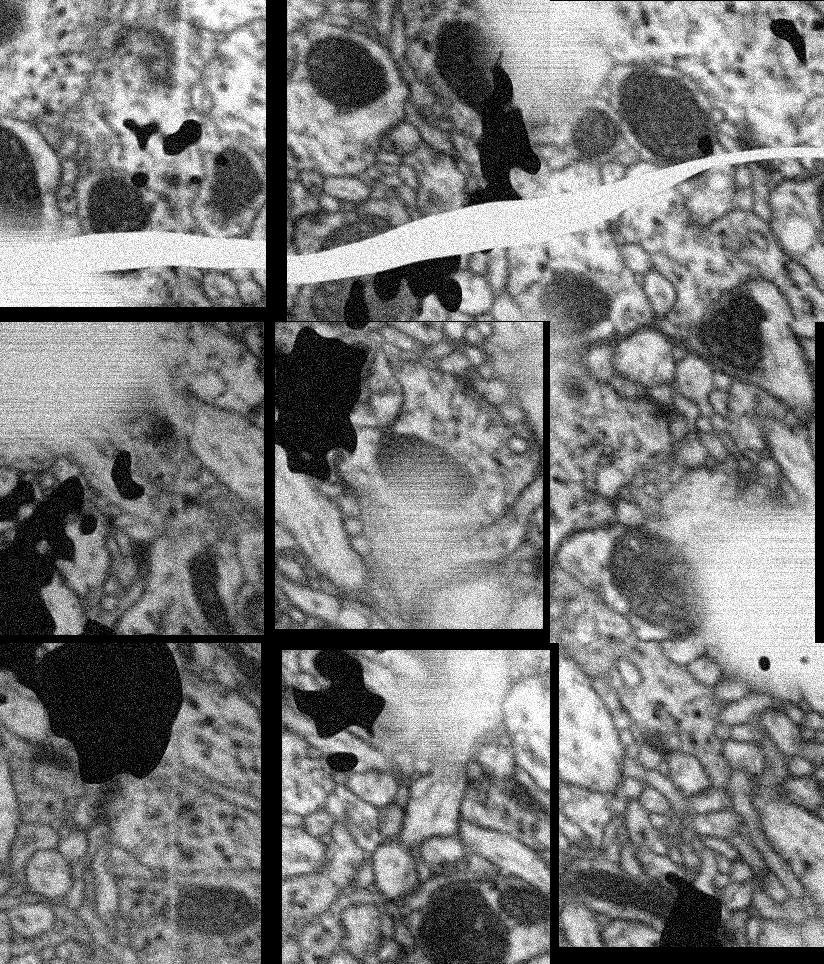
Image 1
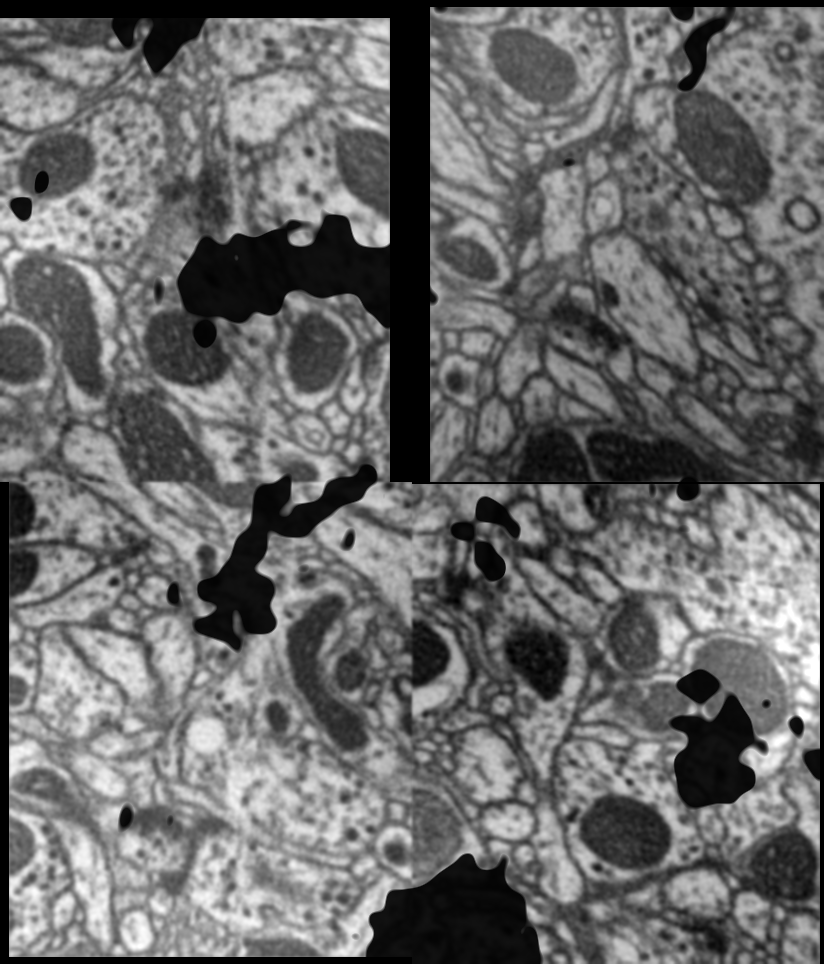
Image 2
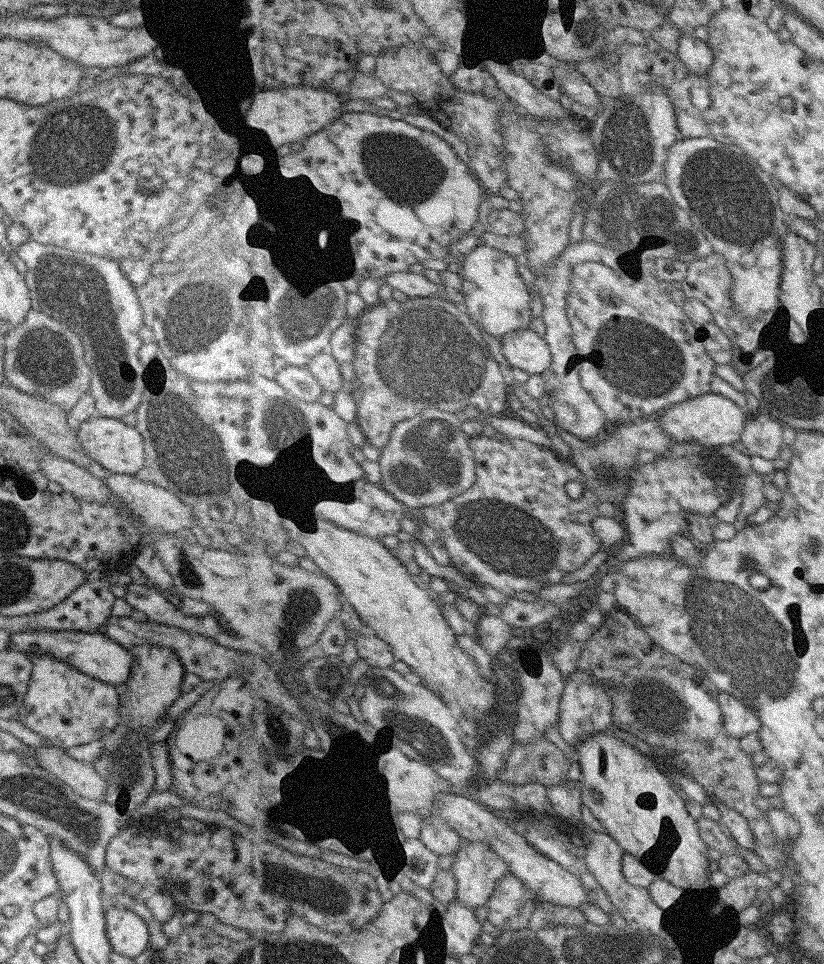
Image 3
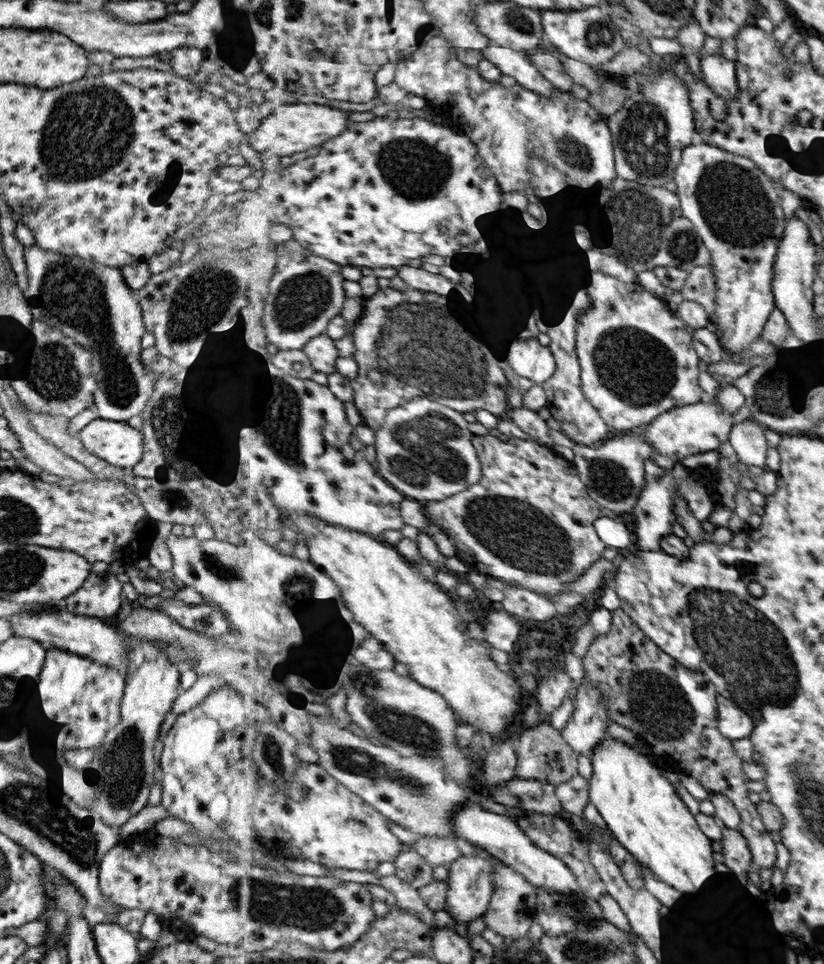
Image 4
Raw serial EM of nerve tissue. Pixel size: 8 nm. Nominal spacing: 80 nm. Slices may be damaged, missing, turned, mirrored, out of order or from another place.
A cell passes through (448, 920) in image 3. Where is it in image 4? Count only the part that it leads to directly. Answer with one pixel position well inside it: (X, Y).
(451, 948)

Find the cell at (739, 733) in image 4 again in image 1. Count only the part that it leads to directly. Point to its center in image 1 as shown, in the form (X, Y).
(685, 645)

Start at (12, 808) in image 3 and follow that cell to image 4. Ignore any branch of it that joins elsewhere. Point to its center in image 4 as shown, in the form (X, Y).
(61, 835)

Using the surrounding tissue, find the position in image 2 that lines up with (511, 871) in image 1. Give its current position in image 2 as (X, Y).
(596, 407)

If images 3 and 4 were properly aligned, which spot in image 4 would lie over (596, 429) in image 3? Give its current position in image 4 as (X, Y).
(596, 435)

